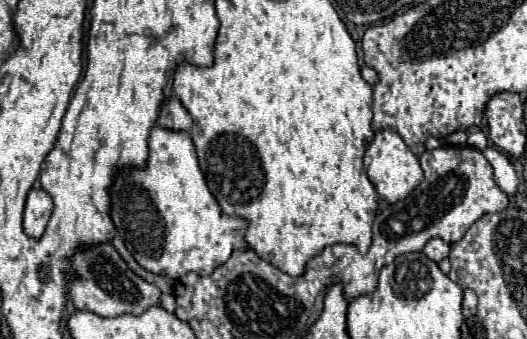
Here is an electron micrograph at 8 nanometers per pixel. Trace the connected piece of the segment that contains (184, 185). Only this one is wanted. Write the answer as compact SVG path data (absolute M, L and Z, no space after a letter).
M155 126L149 136L149 160L141 170L125 168L115 178L111 188L111 218L121 236L127 250L137 258L137 262L161 276L169 276L177 280L187 272L195 272L199 276L209 276L217 266L225 264L233 250L245 250L245 220L231 218L221 212L217 200L207 188L205 176L197 164L197 154L193 140L187 132L173 132L161 126Z

